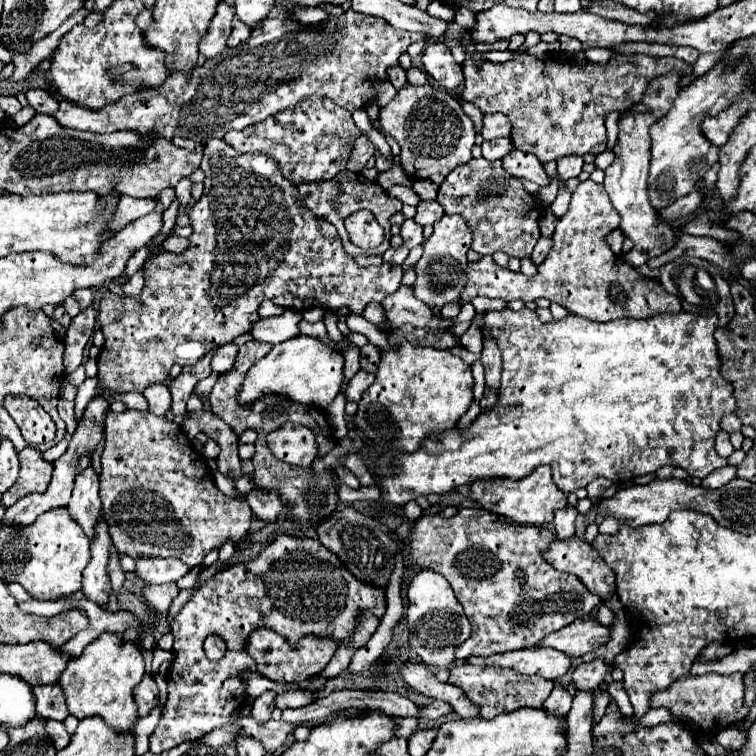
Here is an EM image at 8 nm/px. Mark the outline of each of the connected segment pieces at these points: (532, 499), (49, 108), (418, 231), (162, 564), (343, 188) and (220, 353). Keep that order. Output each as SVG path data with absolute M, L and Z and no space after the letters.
M536 467L528 477L520 481L512 479L488 479L488 483L474 483L470 487L468 499L478 503L482 509L492 511L496 515L508 517L518 525L546 525L554 519L554 511L566 507L566 495L552 483L550 467Z
M32 89L26 93L26 99L30 103L30 107L36 111L36 113L52 113L56 111L58 107L58 101L48 93L48 91L42 91L42 89Z
M406 219L404 223L402 223L402 239L404 239L404 245L406 247L416 247L416 245L420 245L422 241L424 241L424 237L422 237L422 227L414 221L414 219Z
M138 559L136 575L146 583L172 583L190 571L180 559Z
M340 171L340 175L336 177L336 181L324 181L324 183L310 183L310 185L298 185L298 203L306 209L310 209L314 215L318 215L320 219L328 219L332 225L338 227L338 233L340 233L340 239L342 239L342 245L344 249L350 253L350 255L360 255L362 249L356 247L346 229L344 229L344 219L350 215L350 213L356 213L360 209L368 209L376 215L376 221L382 225L384 229L384 241L380 247L376 249L370 249L372 255L382 255L388 247L390 247L390 217L398 211L402 211L402 201L392 197L388 191L384 191L378 183L372 183L368 181L364 175L358 175L358 173L352 173L352 171Z
M228 343L228 345L220 345L212 357L212 369L216 373L226 373L234 367L234 361L236 361L236 355L238 355L238 345L234 343Z

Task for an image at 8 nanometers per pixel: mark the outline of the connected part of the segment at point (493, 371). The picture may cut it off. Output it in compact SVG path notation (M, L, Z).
M484 339L484 349L482 349L482 365L486 369L486 387L498 389L500 387L500 369L502 369L502 357L500 349L494 339Z

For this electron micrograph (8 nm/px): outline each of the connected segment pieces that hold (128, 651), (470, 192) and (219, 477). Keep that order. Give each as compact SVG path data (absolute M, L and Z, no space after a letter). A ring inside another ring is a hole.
M102 633L96 641L92 641L84 649L82 657L68 661L66 669L60 673L56 683L60 683L64 691L70 715L74 715L76 719L98 715L114 731L126 733L134 729L138 719L132 691L142 677L144 677L144 659L136 643L120 643L120 635Z
M472 159L464 167L456 167L440 185L440 205L448 215L464 215L468 227L474 233L472 249L480 255L492 255L496 251L508 257L530 257L534 245L540 239L538 215L544 209L530 193L520 193L520 179L508 175L500 161Z
M214 471L214 475L212 475L212 477L214 477L216 487L218 487L222 493L236 497L236 491L234 491L234 487L232 487L232 479L230 479L230 477L224 477L220 471Z

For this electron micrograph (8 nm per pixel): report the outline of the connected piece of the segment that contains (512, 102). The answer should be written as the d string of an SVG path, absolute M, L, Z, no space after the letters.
M526 53L514 55L506 63L490 63L482 59L468 57L464 63L464 91L462 97L468 103L474 103L482 113L500 111L512 123L512 143L516 149L538 155L542 163L558 161L564 155L586 155L586 153L602 153L606 151L606 127L604 119L610 111L626 111L636 101L642 99L644 87L650 79L668 73L672 69L684 69L692 73L692 67L676 57L650 57L650 55L614 55L606 67L596 63L588 63L580 67L572 61L558 61L558 59L534 59Z

